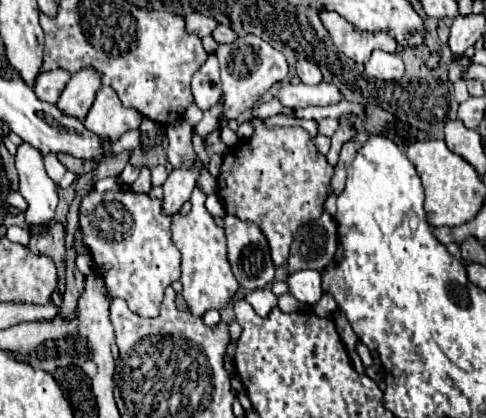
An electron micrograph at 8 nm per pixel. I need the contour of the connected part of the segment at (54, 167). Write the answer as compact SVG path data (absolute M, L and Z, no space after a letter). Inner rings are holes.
M57 153L45 155L45 169L47 169L47 175L49 175L55 183L59 183L59 181L63 179L63 175L67 173L65 165L57 159Z

